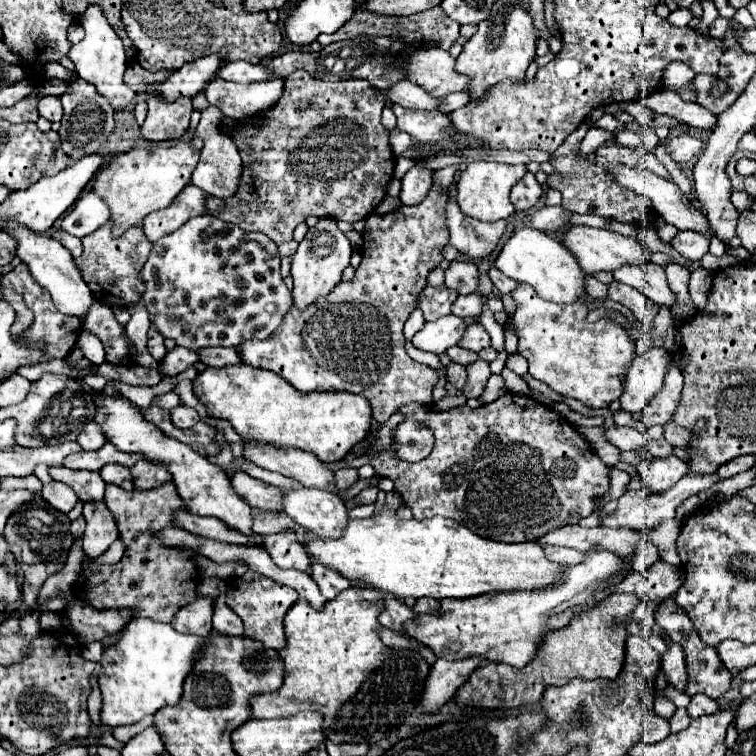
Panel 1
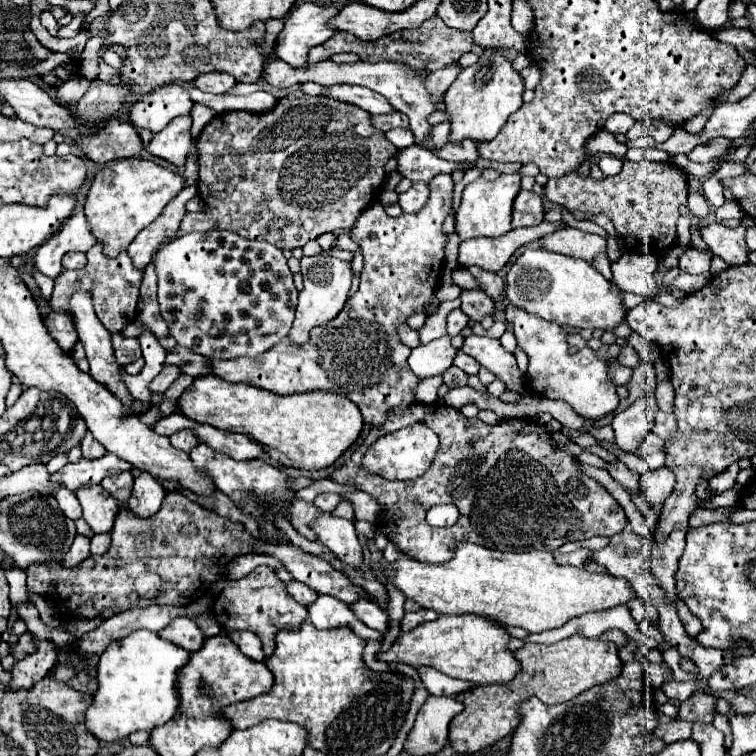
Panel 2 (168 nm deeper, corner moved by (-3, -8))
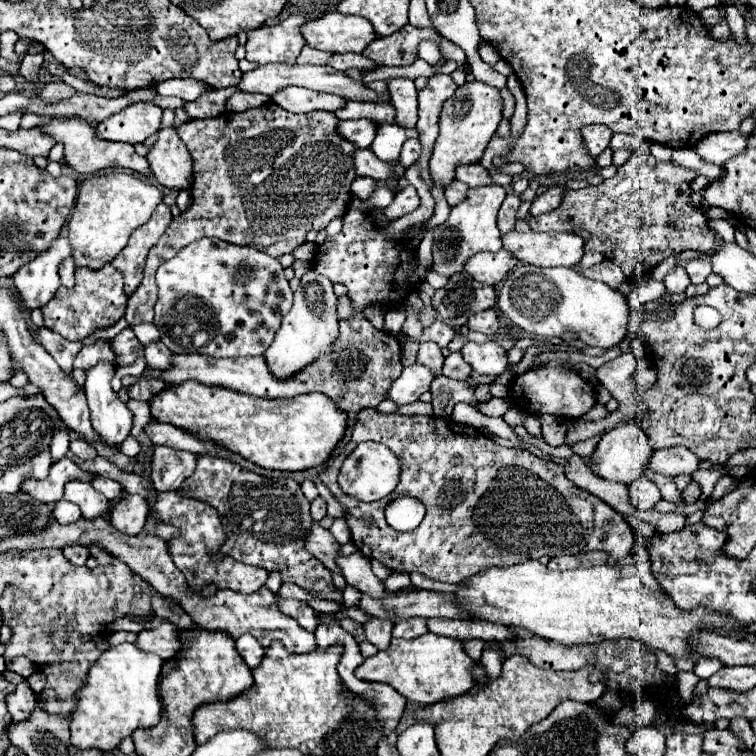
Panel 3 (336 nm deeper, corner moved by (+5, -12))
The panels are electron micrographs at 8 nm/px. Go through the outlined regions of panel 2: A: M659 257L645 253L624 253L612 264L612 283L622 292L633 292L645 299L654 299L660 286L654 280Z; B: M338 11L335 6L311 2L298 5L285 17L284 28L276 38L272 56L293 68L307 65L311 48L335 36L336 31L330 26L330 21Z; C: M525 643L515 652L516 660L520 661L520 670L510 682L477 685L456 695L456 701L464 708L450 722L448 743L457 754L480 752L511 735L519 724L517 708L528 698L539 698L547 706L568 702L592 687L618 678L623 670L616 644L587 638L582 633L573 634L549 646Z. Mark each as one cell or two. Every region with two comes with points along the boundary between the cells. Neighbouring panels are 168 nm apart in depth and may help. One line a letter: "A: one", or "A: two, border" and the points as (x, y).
A: one
B: one
C: one

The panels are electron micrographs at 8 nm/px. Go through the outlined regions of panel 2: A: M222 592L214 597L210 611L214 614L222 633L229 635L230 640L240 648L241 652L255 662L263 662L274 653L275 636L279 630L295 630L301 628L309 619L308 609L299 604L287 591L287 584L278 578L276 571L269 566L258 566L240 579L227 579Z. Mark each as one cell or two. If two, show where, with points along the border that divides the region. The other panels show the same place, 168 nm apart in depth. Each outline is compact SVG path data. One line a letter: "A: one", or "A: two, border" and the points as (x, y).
A: two, border (228, 634), (237, 630), (252, 631), (259, 638), (266, 657)

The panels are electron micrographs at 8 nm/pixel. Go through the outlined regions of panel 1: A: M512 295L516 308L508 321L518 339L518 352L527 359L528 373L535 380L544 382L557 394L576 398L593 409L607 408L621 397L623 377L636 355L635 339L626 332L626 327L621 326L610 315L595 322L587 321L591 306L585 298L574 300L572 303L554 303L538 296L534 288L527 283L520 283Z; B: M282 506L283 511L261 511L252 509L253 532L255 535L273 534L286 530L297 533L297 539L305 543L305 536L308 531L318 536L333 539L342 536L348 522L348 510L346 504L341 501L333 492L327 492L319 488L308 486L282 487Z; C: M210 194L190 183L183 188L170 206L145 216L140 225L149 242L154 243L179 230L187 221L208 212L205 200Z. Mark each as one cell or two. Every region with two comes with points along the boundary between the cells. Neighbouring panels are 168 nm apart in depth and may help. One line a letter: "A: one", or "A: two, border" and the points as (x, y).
A: one
B: two, border (282, 511), (295, 521), (308, 530)
C: one

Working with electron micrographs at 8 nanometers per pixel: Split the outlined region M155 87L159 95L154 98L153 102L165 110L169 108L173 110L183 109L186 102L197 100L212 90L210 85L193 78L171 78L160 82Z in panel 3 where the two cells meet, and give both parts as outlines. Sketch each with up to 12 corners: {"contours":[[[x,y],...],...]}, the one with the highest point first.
{"contours":[[[171,78],[155,87],[159,96],[197,100],[212,90],[193,78]],[[157,96],[153,102],[163,109],[184,108],[185,100]]]}

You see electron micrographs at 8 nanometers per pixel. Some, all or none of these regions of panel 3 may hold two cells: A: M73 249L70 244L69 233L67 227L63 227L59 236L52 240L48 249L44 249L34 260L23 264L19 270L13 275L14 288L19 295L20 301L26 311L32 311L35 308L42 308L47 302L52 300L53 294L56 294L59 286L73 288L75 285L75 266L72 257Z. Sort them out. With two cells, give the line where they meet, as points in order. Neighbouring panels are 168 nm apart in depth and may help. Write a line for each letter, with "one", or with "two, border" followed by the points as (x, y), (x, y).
A: two, border (71, 257), (67, 256), (58, 266), (61, 284)

